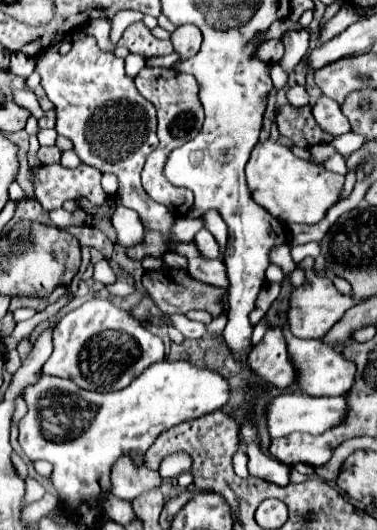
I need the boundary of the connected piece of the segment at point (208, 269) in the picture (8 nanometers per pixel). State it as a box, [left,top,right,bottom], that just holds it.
[171,243,229,289]

